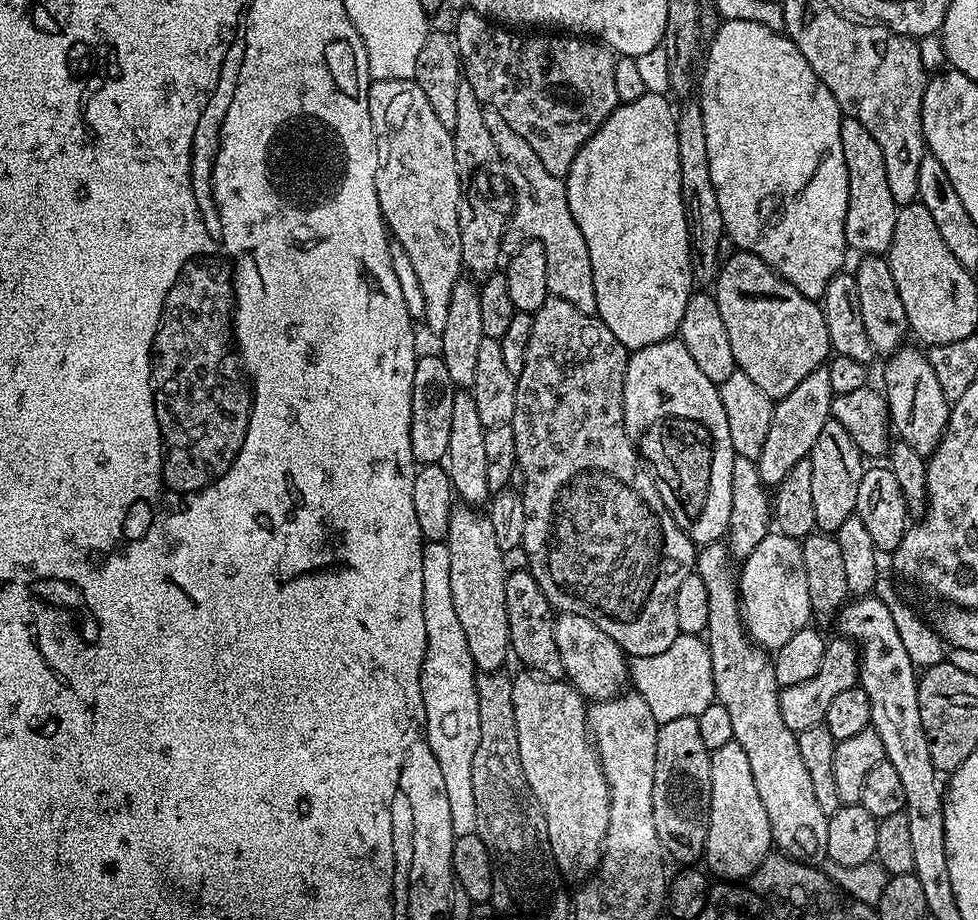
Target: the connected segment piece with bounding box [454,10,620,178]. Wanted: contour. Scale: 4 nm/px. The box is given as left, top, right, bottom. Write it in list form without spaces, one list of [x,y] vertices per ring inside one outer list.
[[[464,10],[464,13],[456,20],[456,32],[454,31],[456,51],[460,54],[463,79],[470,82],[474,94],[483,104],[498,110],[498,114],[502,114],[502,118],[506,118],[506,123],[517,134],[522,134],[522,138],[526,138],[526,142],[530,142],[531,148],[534,149],[534,154],[538,154],[542,166],[546,166],[546,170],[550,170],[550,174],[561,178],[567,177],[578,150],[582,150],[585,142],[599,130],[602,122],[606,122],[606,118],[610,118],[610,114],[616,109],[616,105],[620,103],[618,90],[614,87],[614,66],[616,65],[617,57],[605,45],[591,38],[577,38],[572,34],[556,34],[560,36],[515,36],[512,32],[515,31],[509,30],[504,26],[497,26],[486,17],[480,16],[477,12]]]

